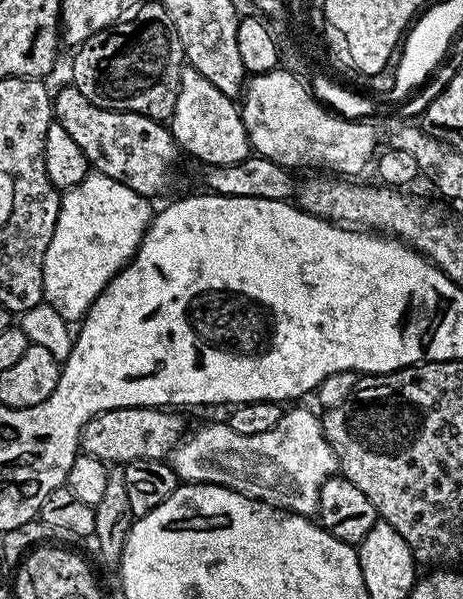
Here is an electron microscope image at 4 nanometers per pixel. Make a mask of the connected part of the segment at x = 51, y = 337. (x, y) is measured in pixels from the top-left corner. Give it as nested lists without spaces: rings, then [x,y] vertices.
[[[97,172],[87,173],[86,179],[61,195],[62,207],[56,220],[56,228],[52,232],[52,240],[48,244],[48,252],[44,256],[44,302],[21,313],[18,325],[28,336],[33,345],[48,348],[52,356],[63,362],[73,346],[72,330],[66,322],[81,323],[90,311],[90,306],[113,280],[118,271],[138,252],[138,245],[150,227],[152,217],[151,199],[132,192],[120,180],[112,180]]]

